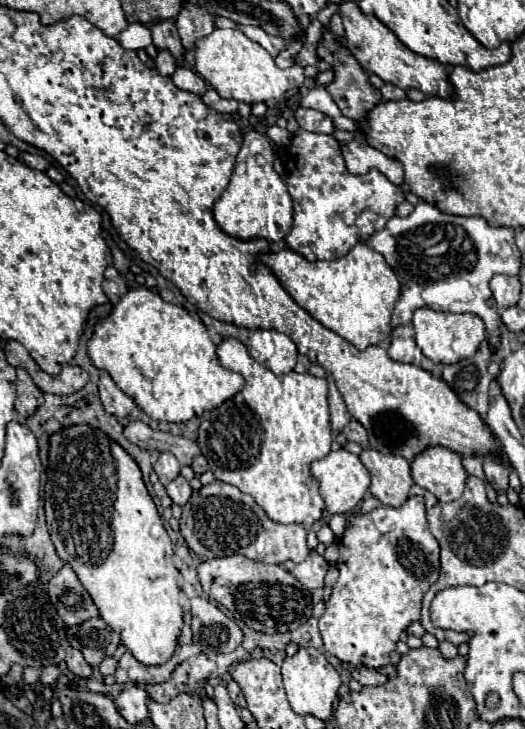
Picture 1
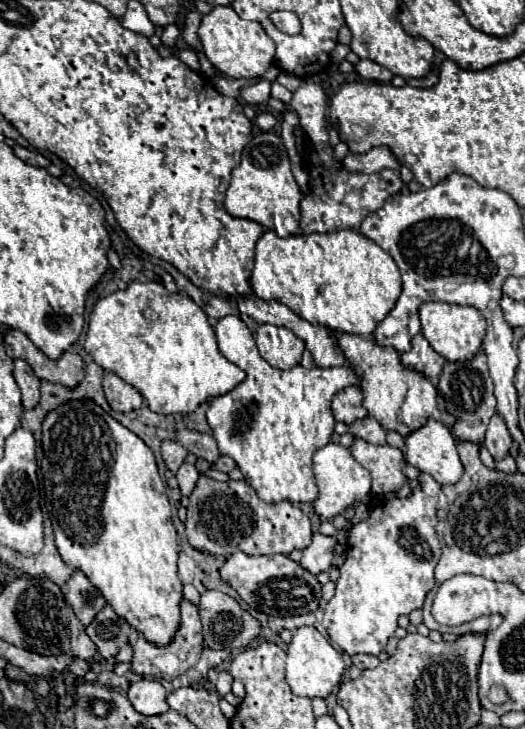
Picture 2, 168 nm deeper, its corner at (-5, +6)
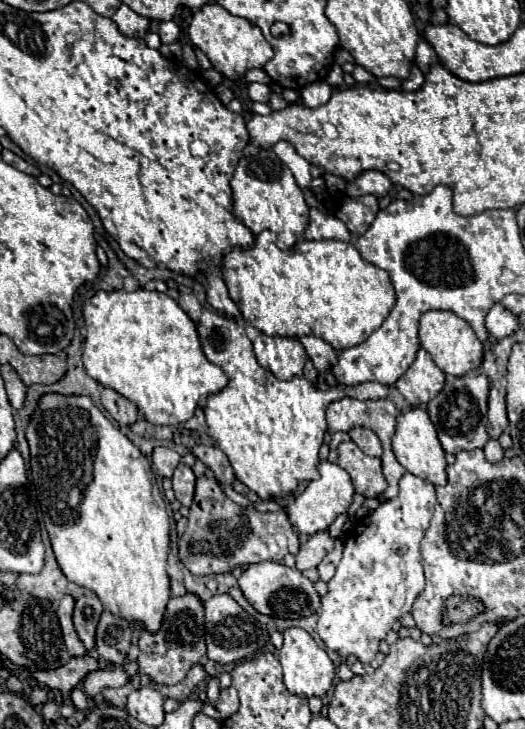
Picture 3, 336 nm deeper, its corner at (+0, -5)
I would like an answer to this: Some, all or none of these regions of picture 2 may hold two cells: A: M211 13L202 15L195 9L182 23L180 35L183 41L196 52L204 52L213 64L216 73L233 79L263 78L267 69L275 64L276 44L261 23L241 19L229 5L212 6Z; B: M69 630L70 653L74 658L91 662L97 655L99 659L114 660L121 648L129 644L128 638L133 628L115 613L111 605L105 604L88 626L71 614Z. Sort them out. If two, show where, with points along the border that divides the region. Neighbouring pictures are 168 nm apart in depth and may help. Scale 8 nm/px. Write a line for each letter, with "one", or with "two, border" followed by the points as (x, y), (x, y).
A: two, border (202, 15), (197, 36), (203, 50)
B: two, border (86, 626), (86, 634), (96, 647), (98, 654)

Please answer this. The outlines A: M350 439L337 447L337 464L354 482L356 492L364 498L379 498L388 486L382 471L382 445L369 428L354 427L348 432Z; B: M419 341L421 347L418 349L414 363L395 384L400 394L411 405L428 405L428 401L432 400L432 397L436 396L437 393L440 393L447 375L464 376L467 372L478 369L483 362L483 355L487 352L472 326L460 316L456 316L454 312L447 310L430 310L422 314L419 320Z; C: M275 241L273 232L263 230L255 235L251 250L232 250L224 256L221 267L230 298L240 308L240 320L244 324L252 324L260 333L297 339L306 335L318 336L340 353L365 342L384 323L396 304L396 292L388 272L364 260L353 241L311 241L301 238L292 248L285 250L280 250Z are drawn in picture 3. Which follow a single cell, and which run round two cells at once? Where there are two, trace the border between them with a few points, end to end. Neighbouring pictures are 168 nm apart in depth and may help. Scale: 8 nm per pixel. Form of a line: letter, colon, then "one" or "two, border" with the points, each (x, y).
A: two, border (351, 441), (366, 454), (379, 457)
B: two, border (420, 347), (432, 361), (446, 375)
C: one

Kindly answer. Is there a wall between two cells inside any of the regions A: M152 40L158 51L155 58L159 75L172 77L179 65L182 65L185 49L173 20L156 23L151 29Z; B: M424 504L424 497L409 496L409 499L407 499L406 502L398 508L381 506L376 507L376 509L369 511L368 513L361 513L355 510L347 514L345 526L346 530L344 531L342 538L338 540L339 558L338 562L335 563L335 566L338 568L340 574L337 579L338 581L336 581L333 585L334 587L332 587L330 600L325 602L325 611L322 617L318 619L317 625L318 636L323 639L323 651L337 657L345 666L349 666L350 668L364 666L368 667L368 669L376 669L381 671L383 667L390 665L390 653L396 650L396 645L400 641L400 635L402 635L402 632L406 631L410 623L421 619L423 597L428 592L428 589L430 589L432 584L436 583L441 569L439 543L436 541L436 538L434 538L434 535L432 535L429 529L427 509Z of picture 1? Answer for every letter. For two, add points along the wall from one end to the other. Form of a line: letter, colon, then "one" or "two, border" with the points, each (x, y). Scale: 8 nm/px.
A: two, border (159, 50), (166, 50), (179, 64)
B: one

